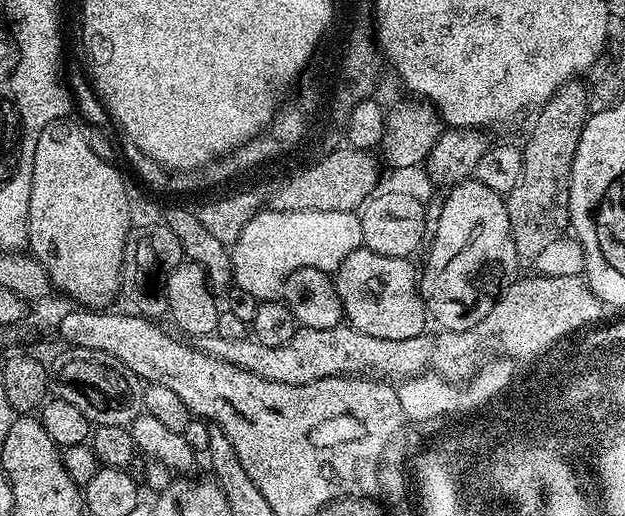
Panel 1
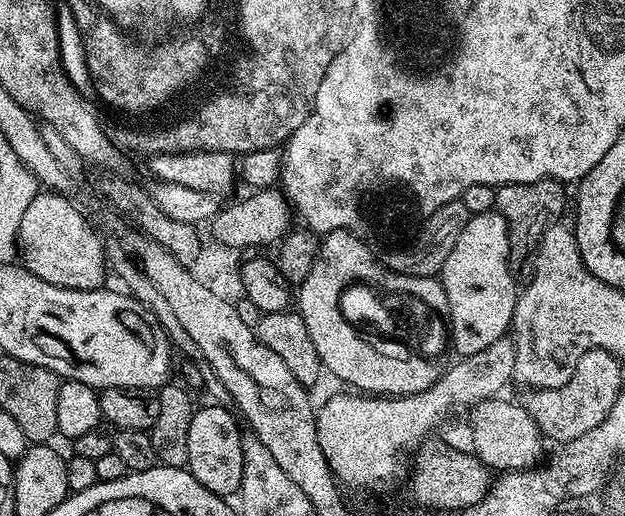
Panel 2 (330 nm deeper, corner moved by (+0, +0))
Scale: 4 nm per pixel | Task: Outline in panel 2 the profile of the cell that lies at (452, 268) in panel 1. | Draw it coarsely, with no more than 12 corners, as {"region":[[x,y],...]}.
{"region":[[469,216],[438,277],[450,344],[478,354],[512,327],[506,218]]}

